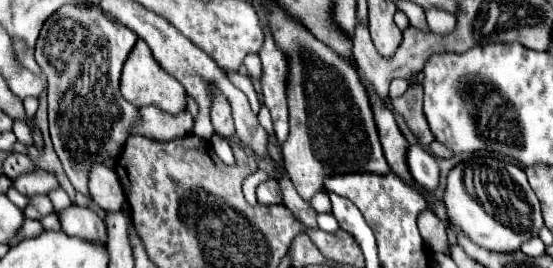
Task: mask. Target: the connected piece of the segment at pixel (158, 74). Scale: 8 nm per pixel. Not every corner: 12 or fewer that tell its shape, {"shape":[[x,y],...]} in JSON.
{"shape":[[138,40],[120,92],[134,106],[168,114],[186,108],[182,84]]}

